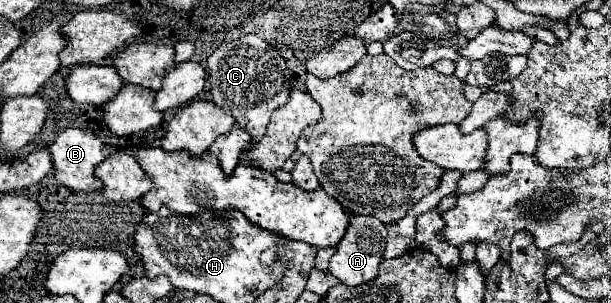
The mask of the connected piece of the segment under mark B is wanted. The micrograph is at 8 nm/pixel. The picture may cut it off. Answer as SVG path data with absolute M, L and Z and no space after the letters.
M63 130L55 142L49 146L49 152L53 156L53 170L55 170L55 180L69 188L69 190L79 190L79 192L95 192L101 190L101 180L95 178L93 170L97 166L97 162L103 162L107 152L107 146L101 142L101 138L91 132L91 130Z

